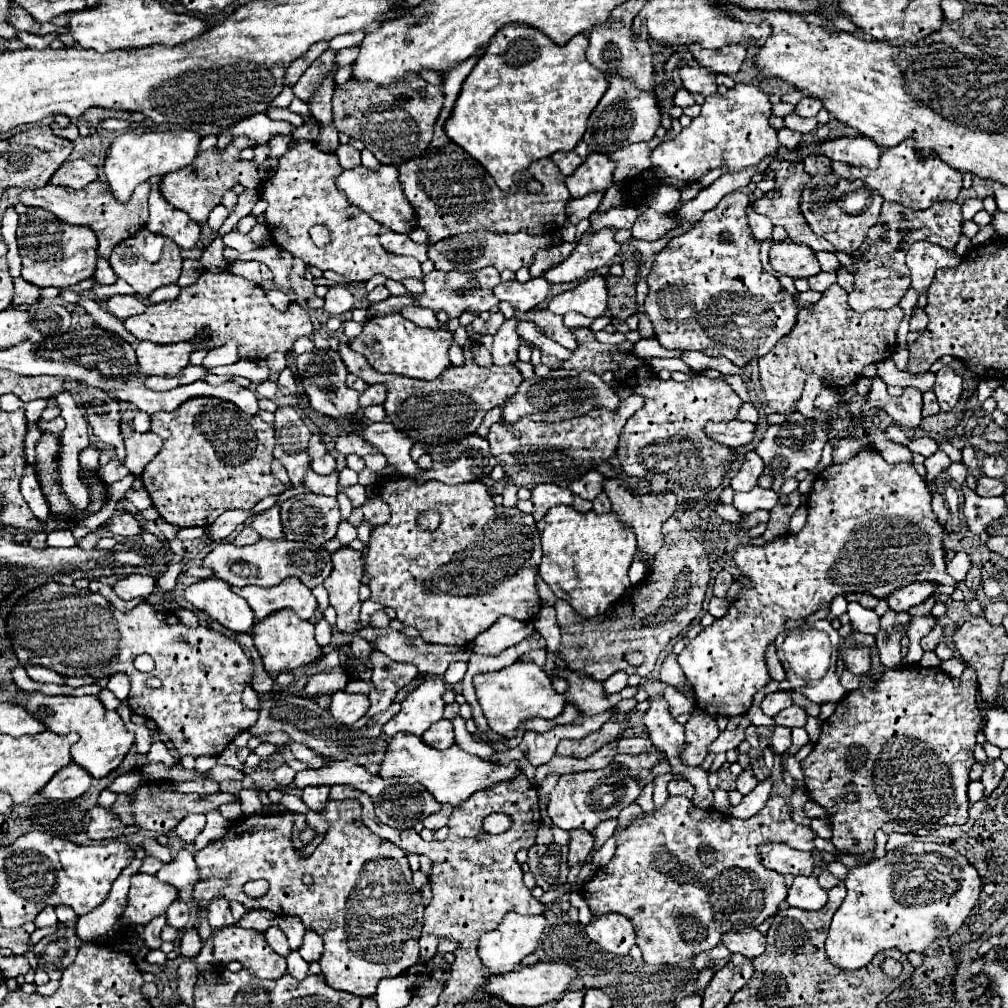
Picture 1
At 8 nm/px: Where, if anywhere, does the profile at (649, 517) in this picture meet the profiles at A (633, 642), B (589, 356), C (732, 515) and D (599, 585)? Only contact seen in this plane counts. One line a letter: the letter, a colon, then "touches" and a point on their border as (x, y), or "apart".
A: touches (659, 548)
B: touches (666, 492)
C: apart
D: touches (628, 526)

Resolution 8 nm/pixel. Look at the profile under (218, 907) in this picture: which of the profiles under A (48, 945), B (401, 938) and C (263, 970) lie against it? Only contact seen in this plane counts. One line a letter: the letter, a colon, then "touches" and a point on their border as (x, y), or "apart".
A: apart
B: touches (219, 896)
C: touches (223, 926)

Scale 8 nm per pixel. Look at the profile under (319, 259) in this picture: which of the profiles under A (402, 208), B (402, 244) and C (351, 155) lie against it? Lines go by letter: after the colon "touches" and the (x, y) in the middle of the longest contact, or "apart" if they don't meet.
A: touches (353, 204)
B: touches (394, 253)
C: touches (338, 160)

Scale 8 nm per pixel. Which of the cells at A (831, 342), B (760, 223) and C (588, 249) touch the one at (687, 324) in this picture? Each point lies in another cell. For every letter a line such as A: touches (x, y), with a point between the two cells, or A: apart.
A: touches (783, 336)
B: touches (751, 228)
C: apart

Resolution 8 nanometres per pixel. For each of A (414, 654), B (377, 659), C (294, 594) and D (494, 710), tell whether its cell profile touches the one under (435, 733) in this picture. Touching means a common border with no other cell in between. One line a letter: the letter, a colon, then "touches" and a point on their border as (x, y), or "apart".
A: apart
B: apart
C: apart
D: apart

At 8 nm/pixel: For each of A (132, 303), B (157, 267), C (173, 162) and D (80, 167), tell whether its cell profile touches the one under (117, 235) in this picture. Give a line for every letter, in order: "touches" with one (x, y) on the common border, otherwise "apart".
A: apart
B: touches (124, 240)
C: touches (131, 194)
D: touches (72, 187)

